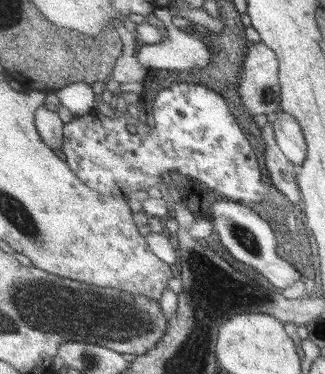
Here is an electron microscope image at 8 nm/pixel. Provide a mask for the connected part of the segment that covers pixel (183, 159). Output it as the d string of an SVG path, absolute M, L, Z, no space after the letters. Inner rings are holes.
M175 84L171 90L163 90L159 98L155 98L153 106L155 126L145 124L142 117L109 118L97 110L89 112L87 116L74 116L71 122L64 126L64 142L62 151L69 166L78 174L85 185L99 191L101 195L113 195L119 192L129 198L131 192L143 190L147 192L149 186L157 187L161 181L167 184L169 172L177 170L187 178L198 180L219 192L229 200L239 202L261 202L267 198L267 186L263 182L263 174L249 144L247 136L243 134L237 118L231 113L227 100L215 90L209 90L199 84ZM127 124L134 124L130 129Z

